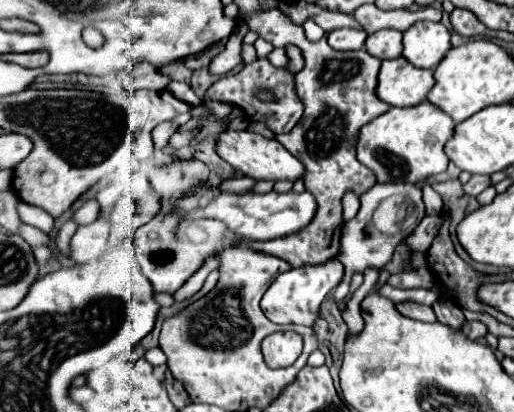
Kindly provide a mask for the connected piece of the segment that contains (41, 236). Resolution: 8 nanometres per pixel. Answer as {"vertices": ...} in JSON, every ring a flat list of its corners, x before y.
{"vertices":[[22,224,22,228,20,228,20,236,22,236,32,248,36,248,36,246,50,246,48,236,46,236,44,232,40,232,38,228,34,228,34,226]]}

